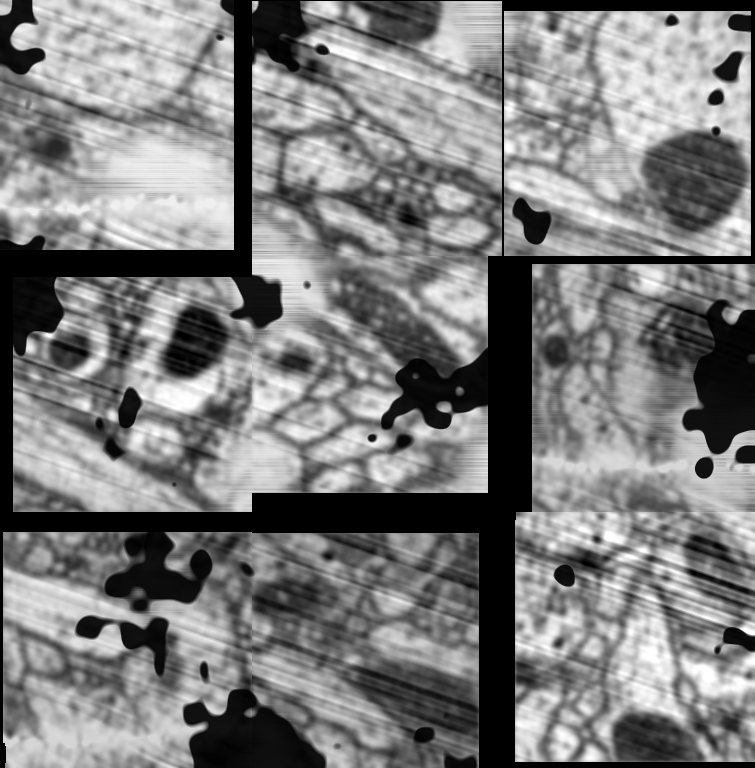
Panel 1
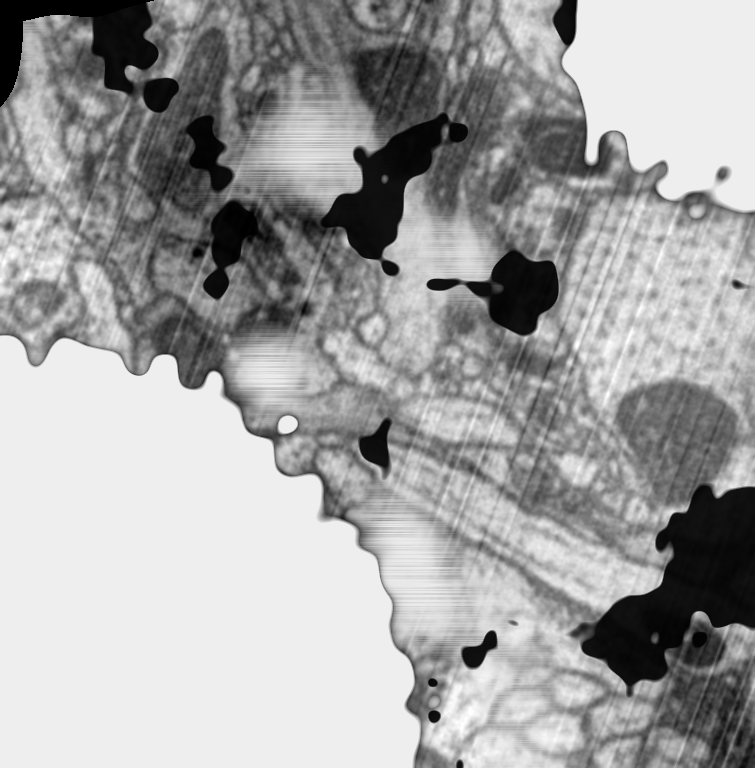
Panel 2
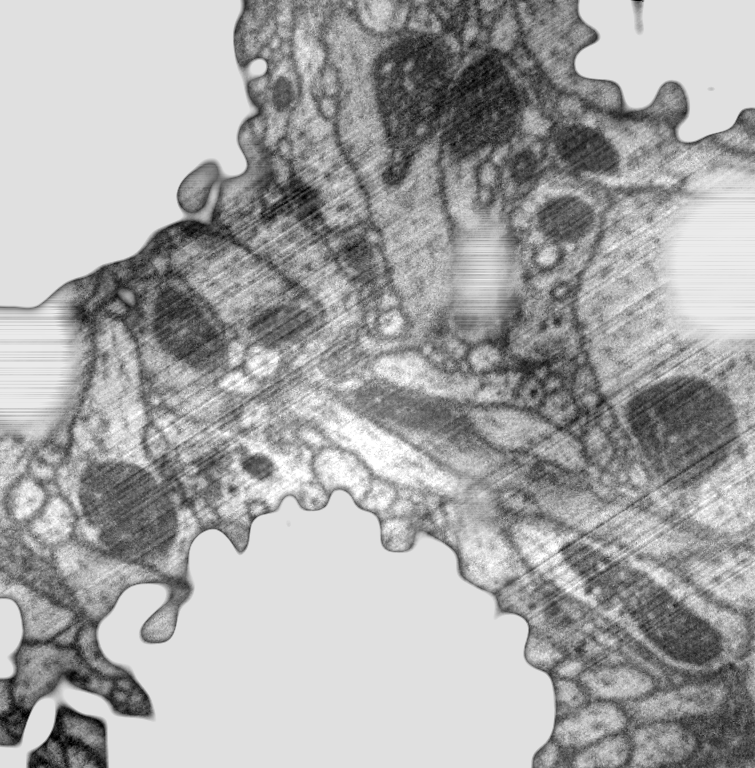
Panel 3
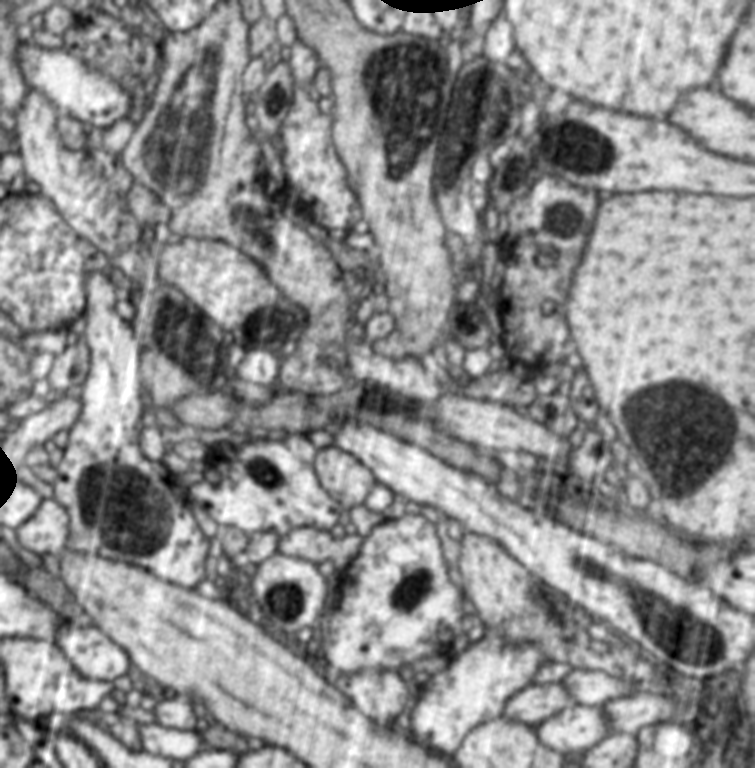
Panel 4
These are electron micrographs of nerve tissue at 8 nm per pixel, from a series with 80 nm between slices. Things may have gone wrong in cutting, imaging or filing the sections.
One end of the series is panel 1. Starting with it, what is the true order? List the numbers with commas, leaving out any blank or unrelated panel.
1, 3, 4, 2

